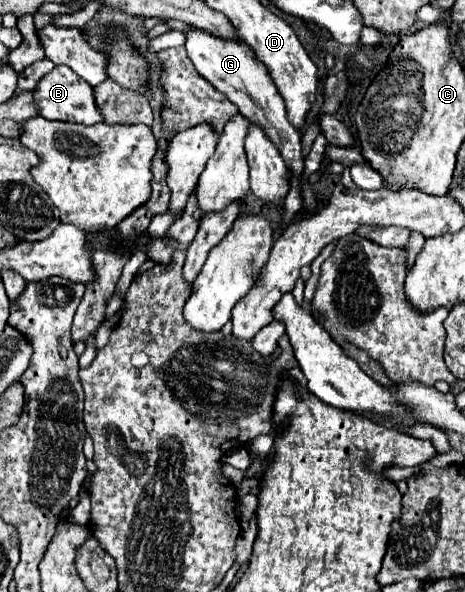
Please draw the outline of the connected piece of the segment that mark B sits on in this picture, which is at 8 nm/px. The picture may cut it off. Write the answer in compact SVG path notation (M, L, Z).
M54 66L54 72L42 76L32 90L34 102L38 106L38 114L48 120L64 120L64 122L78 122L78 124L96 124L102 122L102 114L96 108L92 86L84 82L72 68L68 66Z

